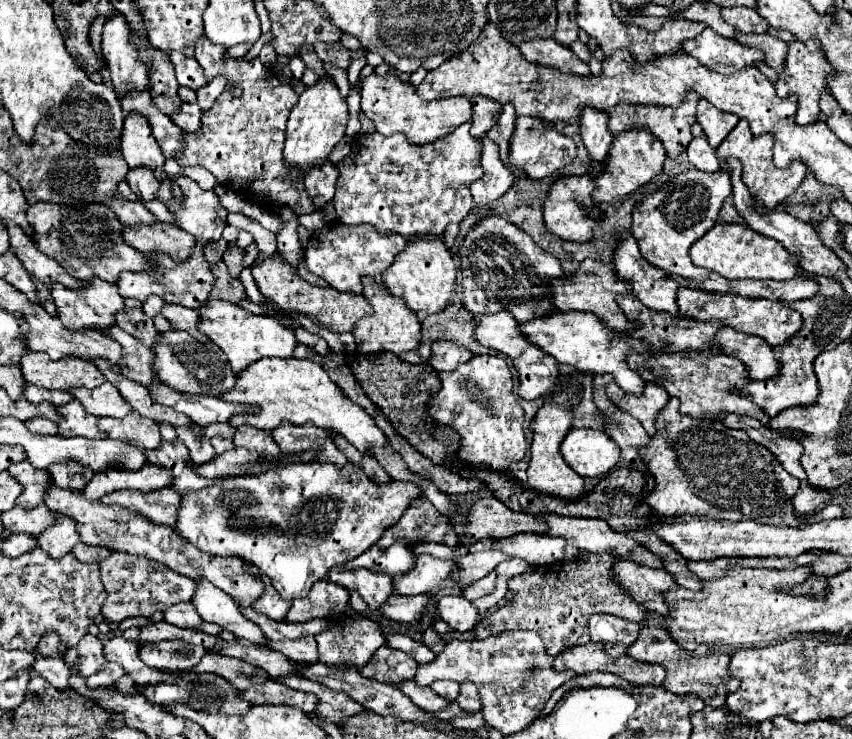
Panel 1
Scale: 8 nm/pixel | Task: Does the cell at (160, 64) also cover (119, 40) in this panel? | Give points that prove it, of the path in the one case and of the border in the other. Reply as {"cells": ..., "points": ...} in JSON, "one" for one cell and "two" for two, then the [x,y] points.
{"cells":"two","points":[[131,28],[129,30],[130,41],[135,45],[138,57],[147,67],[148,89]]}

